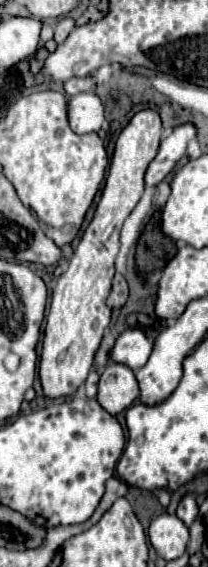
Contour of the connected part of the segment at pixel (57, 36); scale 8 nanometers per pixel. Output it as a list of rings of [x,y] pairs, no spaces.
[[[70,16],[60,18],[56,22],[56,28],[54,28],[54,40],[56,40],[56,44],[62,44],[66,40],[66,36],[72,32],[72,28],[74,28],[74,18],[70,18]]]

